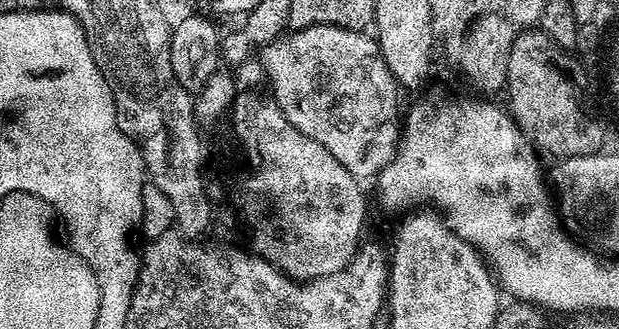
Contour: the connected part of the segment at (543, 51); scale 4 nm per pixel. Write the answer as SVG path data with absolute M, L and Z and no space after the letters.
M530 28L523 31L511 44L511 52L507 56L507 72L505 73L505 86L509 90L511 112L517 119L518 125L525 131L530 142L538 151L546 150L554 154L557 160L583 156L587 150L597 146L601 130L594 125L578 106L578 96L575 90L579 76L579 62L566 47L559 45L551 36L547 36L540 28Z

